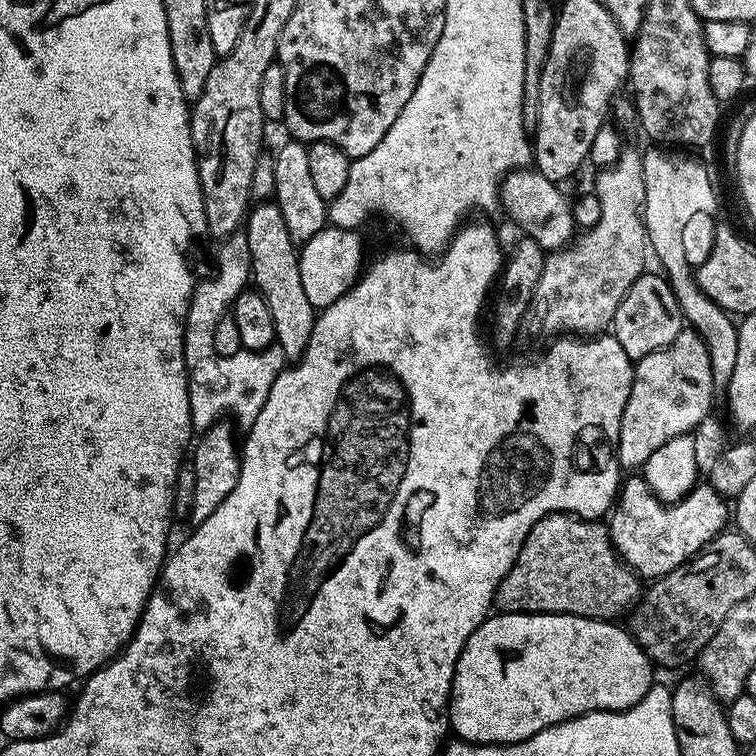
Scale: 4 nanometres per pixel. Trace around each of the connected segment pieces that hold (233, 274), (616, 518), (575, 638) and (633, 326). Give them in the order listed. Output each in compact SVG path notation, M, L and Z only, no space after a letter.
M243 231L223 241L216 256L216 273L199 281L192 291L192 301L184 323L184 368L188 371L188 405L193 429L207 430L221 423L229 412L231 419L241 429L254 426L258 410L266 406L270 386L274 386L276 375L286 367L284 351L274 343L261 352L240 351L233 356L220 356L214 350L214 326L220 316L229 311L230 305L250 284L252 259L248 249L248 237Z
M632 474L623 481L616 497L615 504L610 509L610 519L607 521L608 532L612 536L612 544L616 554L623 563L627 564L637 576L641 578L659 578L670 574L678 566L686 563L690 557L695 556L701 548L725 531L730 520L730 504L727 499L720 496L708 482L697 483L695 488L685 494L676 503L664 503L654 495L650 486L644 481L643 475Z
M500 612L489 615L470 634L466 646L456 663L456 673L452 679L452 699L448 701L448 723L451 731L459 739L467 744L517 744L534 734L538 730L546 730L555 724L561 724L567 720L573 720L575 716L585 716L588 712L623 712L626 708L632 708L639 700L647 697L649 689L654 684L652 678L653 665L648 656L636 643L631 631L625 630L616 622L607 620L591 620L581 616L563 616L562 614L538 614L537 612Z
M648 270L636 279L634 286L630 286L626 298L622 298L612 319L610 332L618 342L622 342L622 350L626 350L628 357L635 362L646 358L646 354L654 354L670 346L685 328L686 321L678 306L678 298L674 298L674 290L667 279L660 274L655 276L652 270Z

